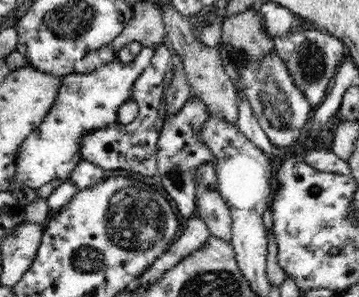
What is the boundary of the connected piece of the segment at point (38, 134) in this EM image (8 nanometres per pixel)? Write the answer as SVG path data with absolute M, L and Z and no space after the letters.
M142 47L138 56L130 63L122 63L115 60L110 64L104 64L100 68L96 68L90 74L78 74L76 72L67 74L61 80L61 85L57 95L55 96L54 106L50 108L48 114L43 118L43 121L26 137L26 140L20 144L20 152L16 158L16 178L24 186L38 189L44 184L53 181L54 178L66 180L71 175L73 168L78 164L81 158L81 136L87 132L99 129L100 127L113 126L117 120L117 110L126 104L131 98L131 88L134 81L140 76L145 68L151 63L154 48Z

